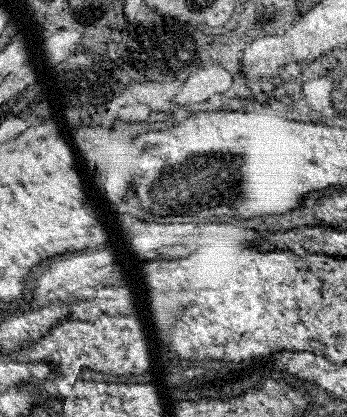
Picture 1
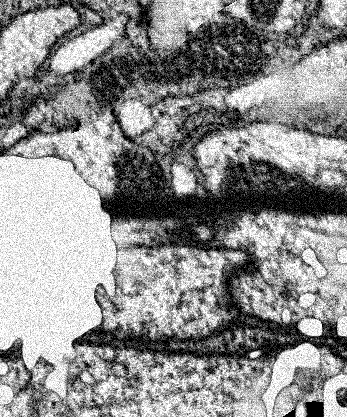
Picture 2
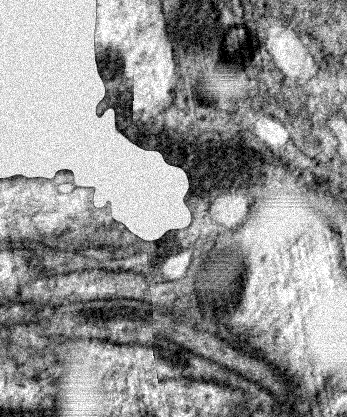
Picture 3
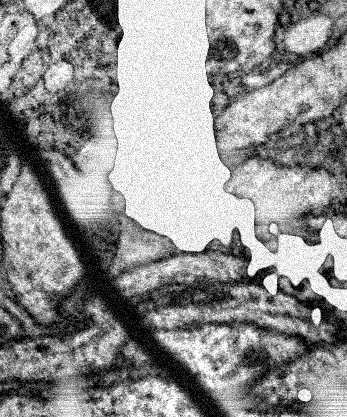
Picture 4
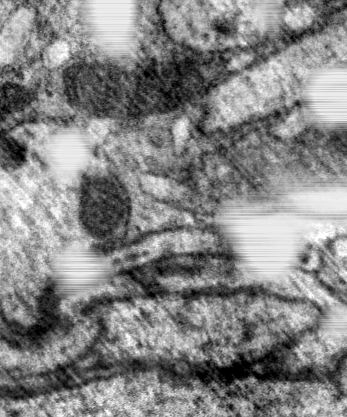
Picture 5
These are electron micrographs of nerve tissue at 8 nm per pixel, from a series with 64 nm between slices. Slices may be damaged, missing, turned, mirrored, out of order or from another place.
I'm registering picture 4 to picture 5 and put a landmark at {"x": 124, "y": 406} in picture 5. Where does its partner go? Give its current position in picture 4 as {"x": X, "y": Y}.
{"x": 156, "y": 406}

